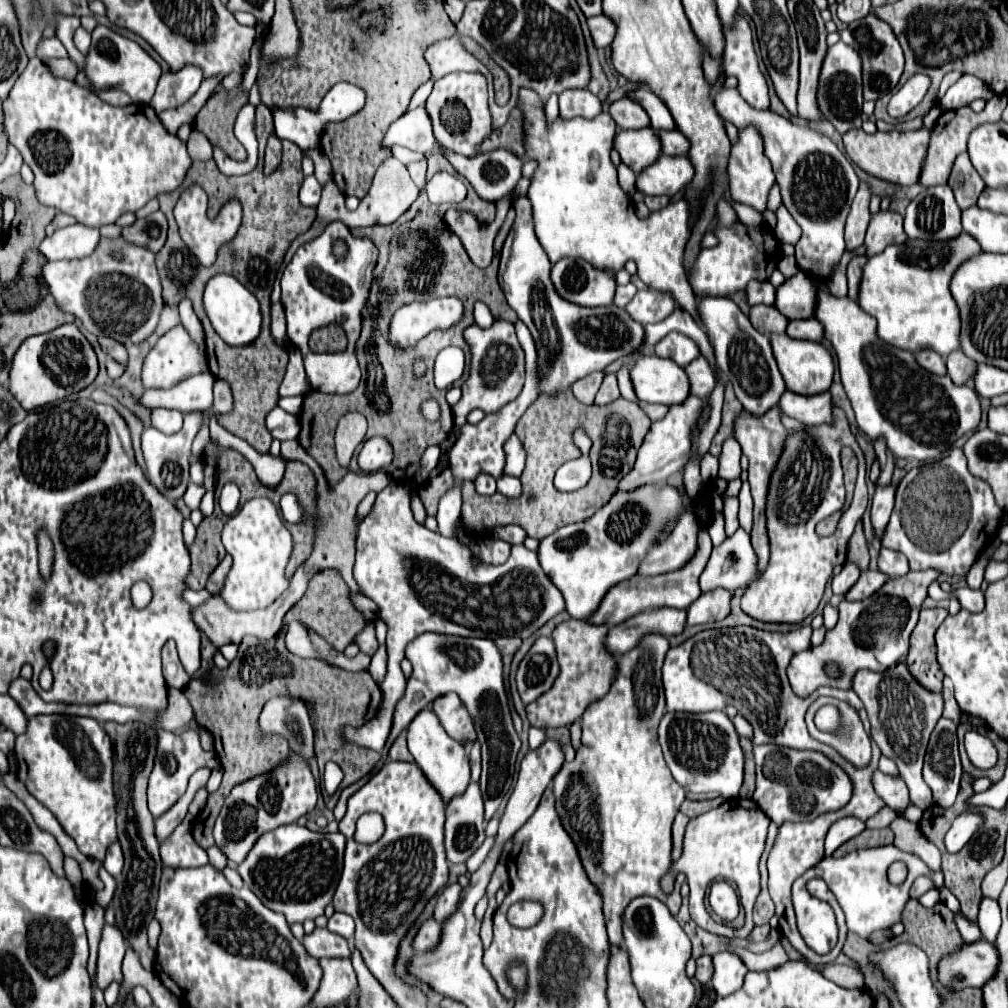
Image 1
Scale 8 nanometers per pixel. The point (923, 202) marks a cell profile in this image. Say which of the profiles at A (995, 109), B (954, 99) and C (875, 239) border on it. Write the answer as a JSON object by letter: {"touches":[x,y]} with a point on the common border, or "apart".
{"A":{"touches":[934,185]},"B":"apart","C":{"touches":[904,228]}}

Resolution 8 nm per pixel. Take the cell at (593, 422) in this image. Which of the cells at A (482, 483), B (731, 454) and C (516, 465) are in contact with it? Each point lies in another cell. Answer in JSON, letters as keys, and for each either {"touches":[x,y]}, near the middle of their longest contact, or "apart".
{"A":{"touches":[479,493]},"B":"apart","C":{"touches":[525,455]}}

